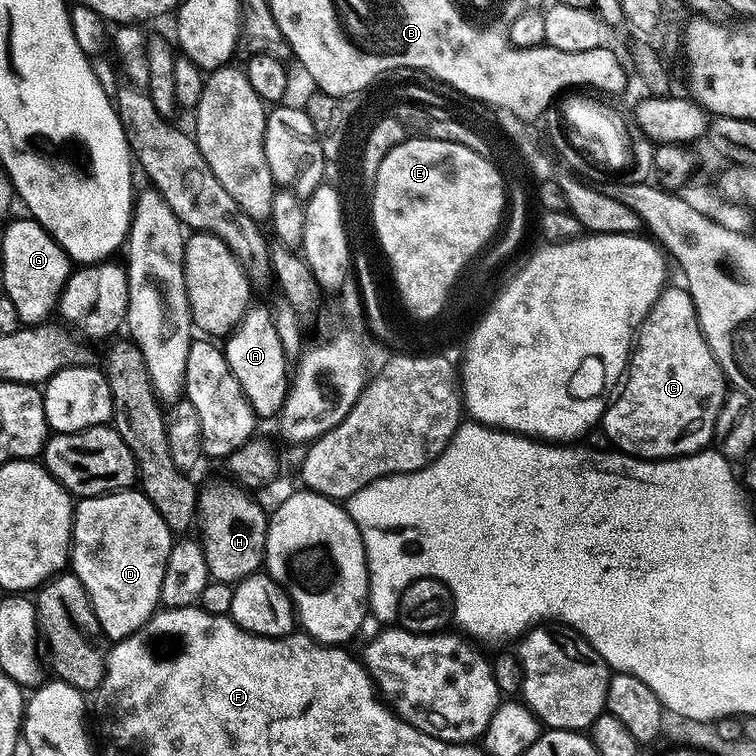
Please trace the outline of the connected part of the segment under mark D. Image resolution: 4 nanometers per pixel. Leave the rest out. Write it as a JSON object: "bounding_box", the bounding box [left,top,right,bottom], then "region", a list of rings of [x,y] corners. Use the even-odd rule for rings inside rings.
{"bounding_box":[70,490,174,642],"region":[[[139,490],[108,492],[104,496],[86,496],[75,501],[74,511],[72,513],[72,550],[70,553],[70,568],[82,582],[84,589],[87,590],[94,614],[98,618],[98,622],[102,626],[102,630],[109,641],[115,642],[117,640],[124,640],[130,634],[134,634],[157,611],[158,605],[160,604],[162,578],[166,574],[166,562],[170,558],[170,550],[172,549],[173,543],[174,533],[166,526],[166,522],[162,522],[162,514],[158,514],[158,510],[154,510],[150,498],[146,498],[144,493]]]}

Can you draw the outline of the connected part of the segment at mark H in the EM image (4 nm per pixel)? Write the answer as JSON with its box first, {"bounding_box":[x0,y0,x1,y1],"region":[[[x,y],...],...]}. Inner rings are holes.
{"bounding_box":[196,483,269,585],"region":[[[239,483],[212,484],[209,488],[201,487],[196,501],[196,514],[198,517],[198,532],[200,528],[199,543],[204,550],[208,575],[212,580],[221,580],[224,584],[235,585],[247,576],[255,576],[261,571],[264,562],[264,547],[268,537],[269,513],[256,500],[251,500]]]}

